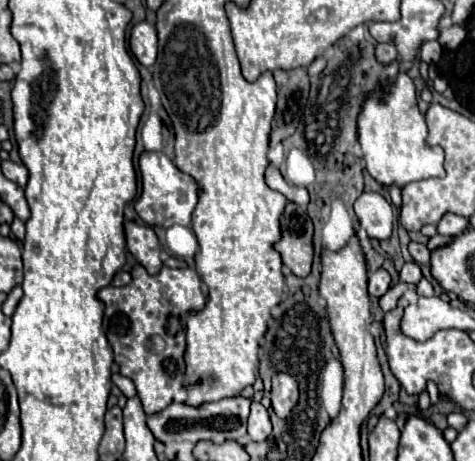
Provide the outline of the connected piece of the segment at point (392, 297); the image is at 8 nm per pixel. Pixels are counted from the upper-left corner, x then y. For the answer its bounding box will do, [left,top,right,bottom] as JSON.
[378,282,416,312]

